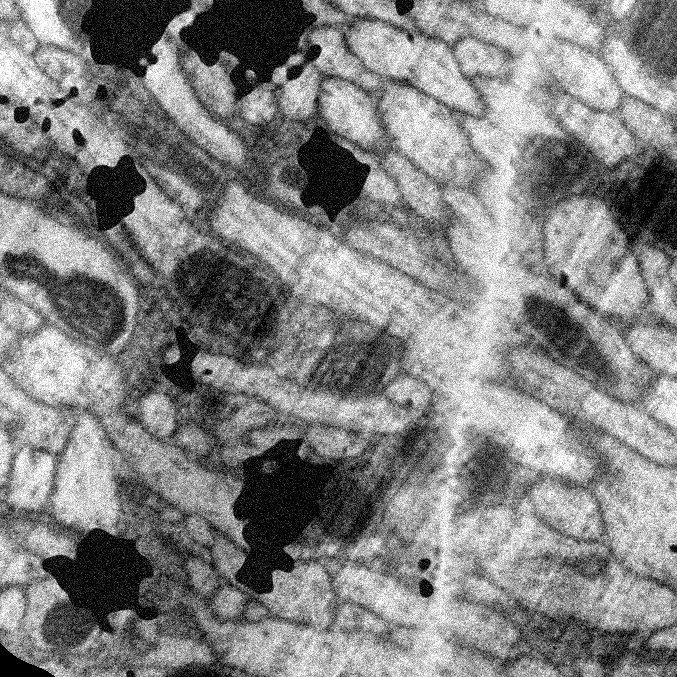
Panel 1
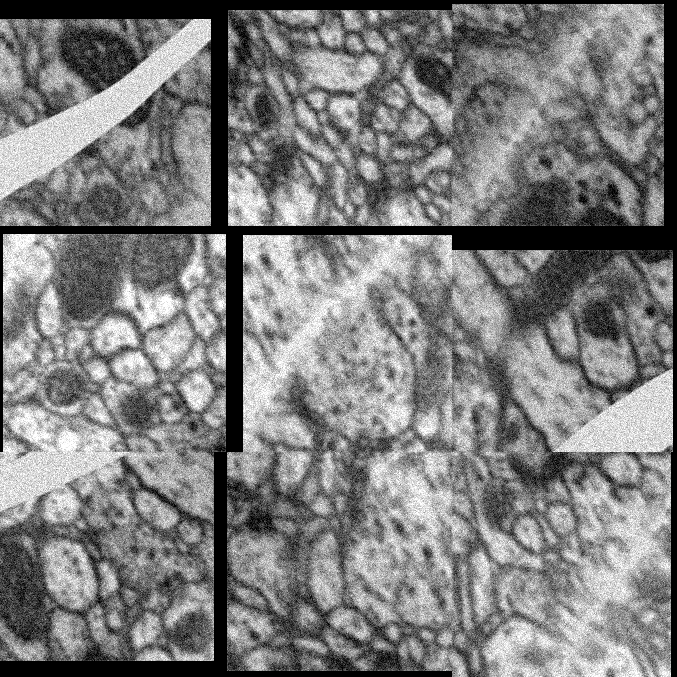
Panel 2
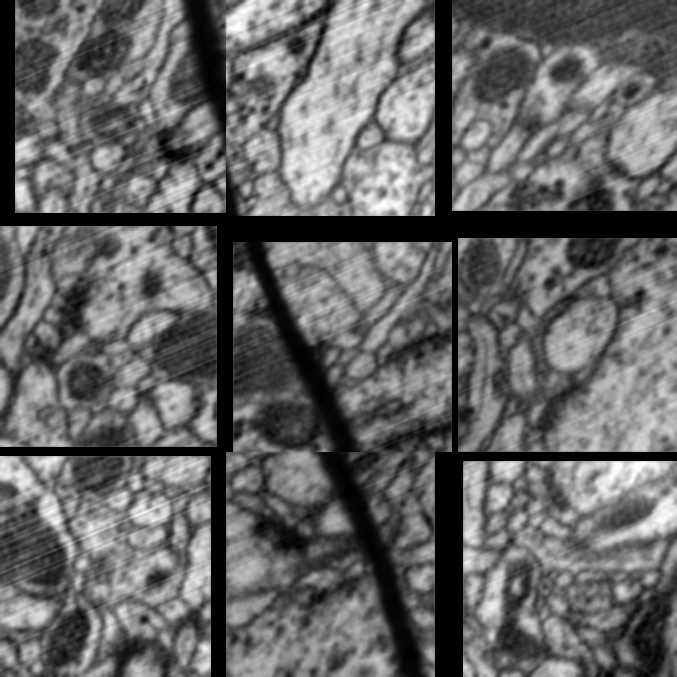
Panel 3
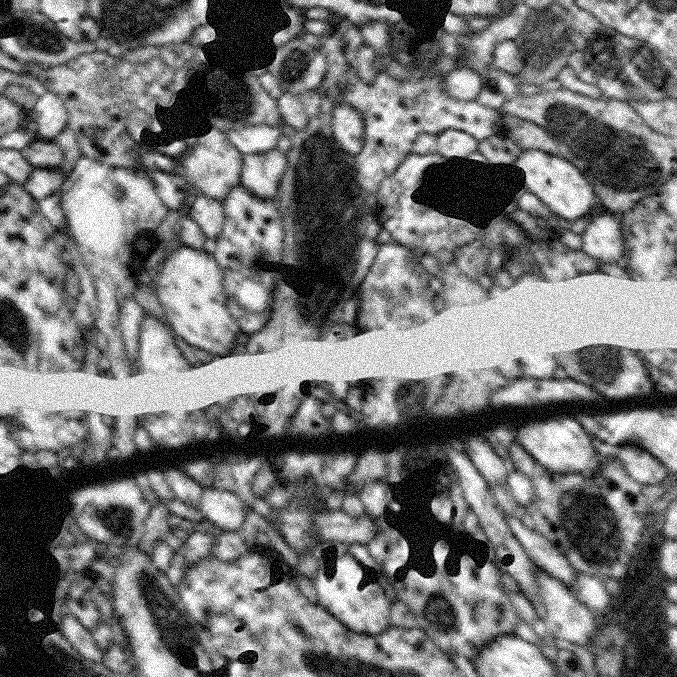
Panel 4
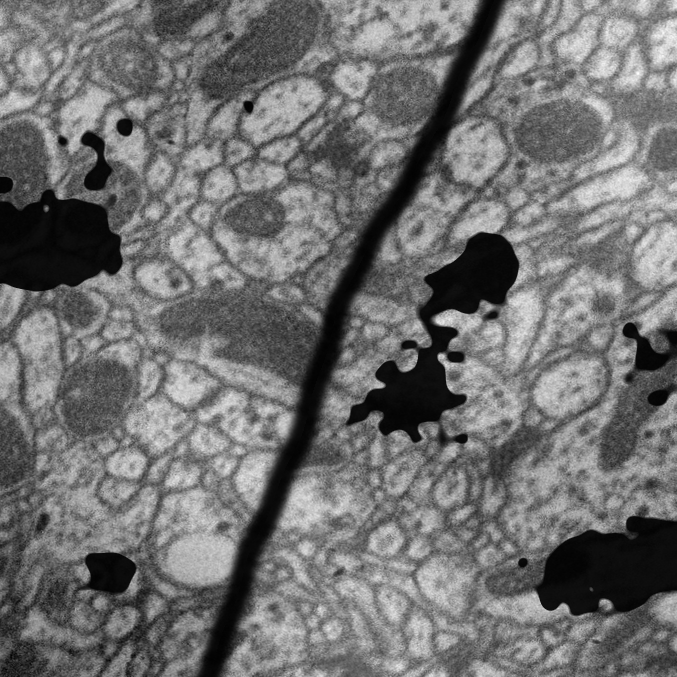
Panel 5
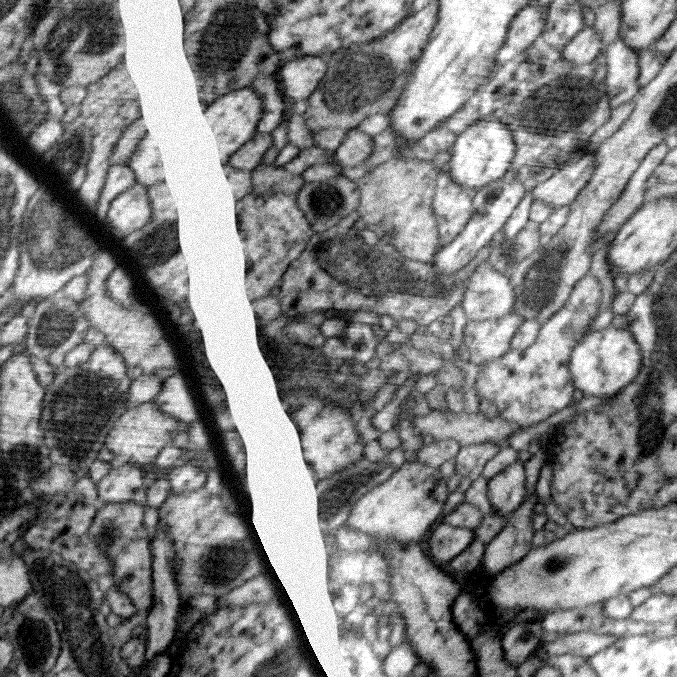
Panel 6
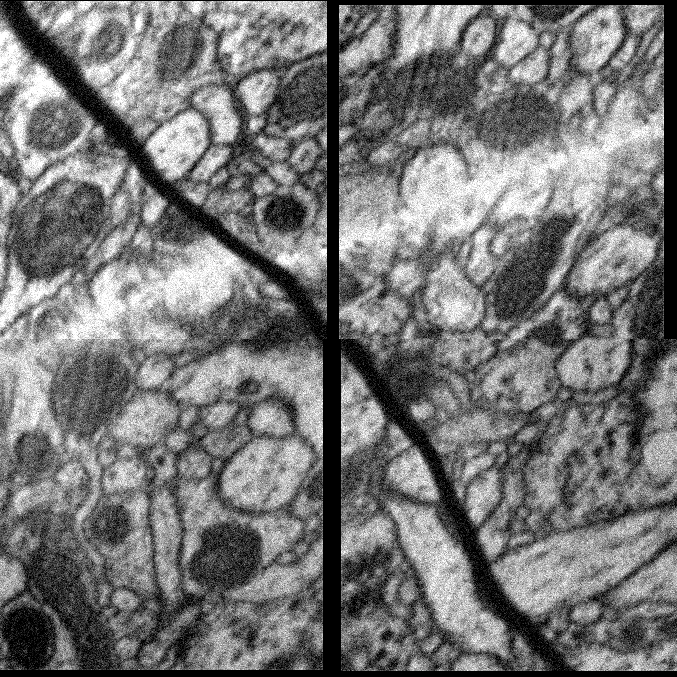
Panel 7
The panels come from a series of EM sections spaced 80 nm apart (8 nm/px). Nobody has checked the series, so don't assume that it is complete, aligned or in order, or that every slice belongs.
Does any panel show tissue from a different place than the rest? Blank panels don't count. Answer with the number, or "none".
1

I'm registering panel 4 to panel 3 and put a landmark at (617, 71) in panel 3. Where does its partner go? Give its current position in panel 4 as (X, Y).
(592, 654)

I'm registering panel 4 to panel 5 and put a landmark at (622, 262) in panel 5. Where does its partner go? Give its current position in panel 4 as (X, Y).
(484, 623)

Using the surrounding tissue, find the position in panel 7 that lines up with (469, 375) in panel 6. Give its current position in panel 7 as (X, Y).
(450, 376)

